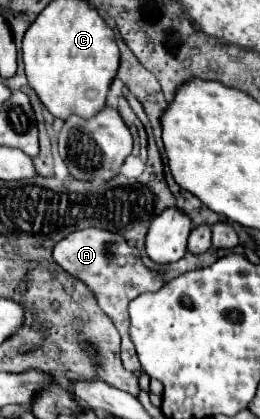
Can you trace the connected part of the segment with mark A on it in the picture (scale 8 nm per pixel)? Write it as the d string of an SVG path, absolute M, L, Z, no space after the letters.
M100 228L76 230L68 238L60 240L54 248L54 258L68 274L76 276L78 280L84 280L90 286L90 290L96 294L100 308L110 316L110 320L114 322L114 326L118 328L118 332L122 336L120 358L122 358L124 368L130 372L138 372L140 362L136 358L136 350L132 346L132 340L128 338L128 304L144 292L160 290L162 276L156 272L150 272L142 264L138 250L134 246L130 246L128 242L124 242L124 238L120 238L114 232L100 230Z

